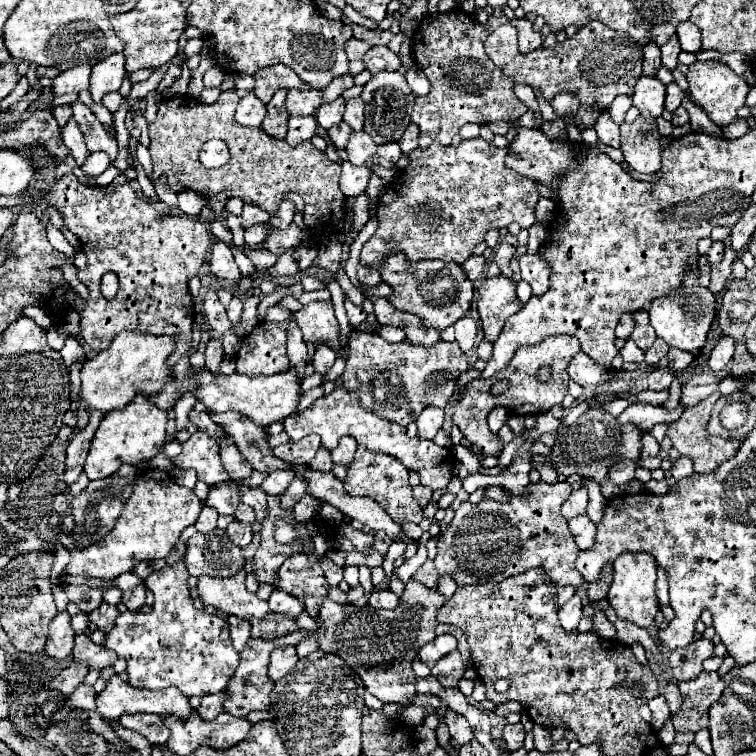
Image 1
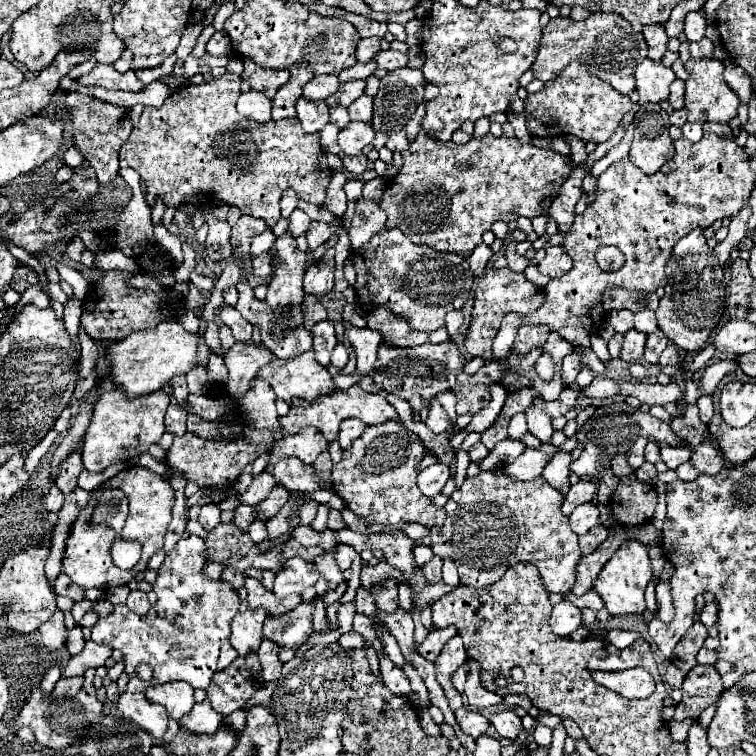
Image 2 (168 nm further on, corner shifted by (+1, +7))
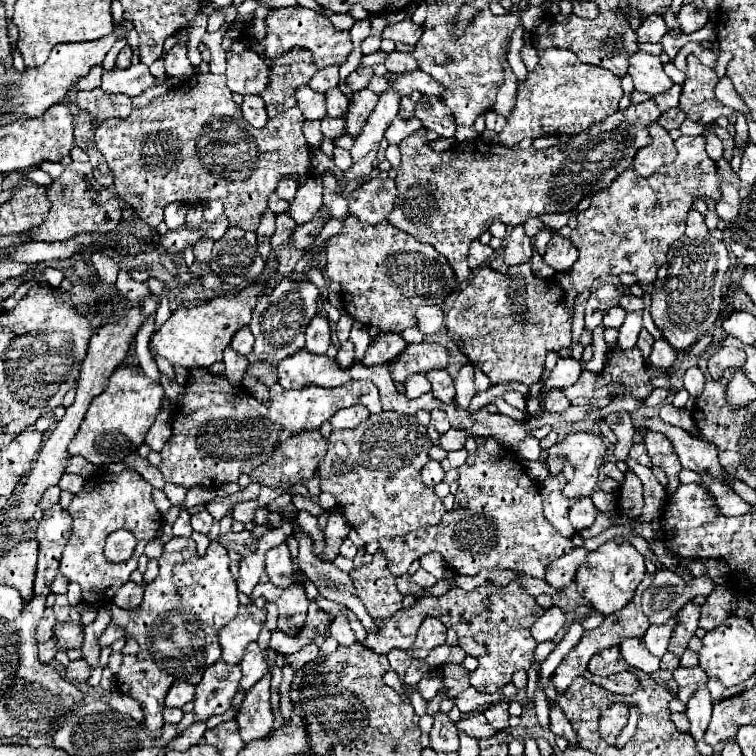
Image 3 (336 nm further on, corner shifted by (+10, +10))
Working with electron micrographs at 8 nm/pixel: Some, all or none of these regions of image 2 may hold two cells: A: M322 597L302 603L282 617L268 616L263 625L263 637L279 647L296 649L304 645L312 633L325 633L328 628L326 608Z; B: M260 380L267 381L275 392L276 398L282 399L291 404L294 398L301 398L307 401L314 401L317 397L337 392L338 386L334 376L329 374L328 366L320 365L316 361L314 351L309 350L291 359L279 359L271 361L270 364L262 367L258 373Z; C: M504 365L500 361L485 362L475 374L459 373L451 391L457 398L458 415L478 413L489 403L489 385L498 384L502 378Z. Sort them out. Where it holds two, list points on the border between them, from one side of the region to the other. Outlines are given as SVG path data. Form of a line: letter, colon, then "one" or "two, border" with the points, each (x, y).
A: two, border (314, 600), (313, 616), (314, 631)
B: one
C: one

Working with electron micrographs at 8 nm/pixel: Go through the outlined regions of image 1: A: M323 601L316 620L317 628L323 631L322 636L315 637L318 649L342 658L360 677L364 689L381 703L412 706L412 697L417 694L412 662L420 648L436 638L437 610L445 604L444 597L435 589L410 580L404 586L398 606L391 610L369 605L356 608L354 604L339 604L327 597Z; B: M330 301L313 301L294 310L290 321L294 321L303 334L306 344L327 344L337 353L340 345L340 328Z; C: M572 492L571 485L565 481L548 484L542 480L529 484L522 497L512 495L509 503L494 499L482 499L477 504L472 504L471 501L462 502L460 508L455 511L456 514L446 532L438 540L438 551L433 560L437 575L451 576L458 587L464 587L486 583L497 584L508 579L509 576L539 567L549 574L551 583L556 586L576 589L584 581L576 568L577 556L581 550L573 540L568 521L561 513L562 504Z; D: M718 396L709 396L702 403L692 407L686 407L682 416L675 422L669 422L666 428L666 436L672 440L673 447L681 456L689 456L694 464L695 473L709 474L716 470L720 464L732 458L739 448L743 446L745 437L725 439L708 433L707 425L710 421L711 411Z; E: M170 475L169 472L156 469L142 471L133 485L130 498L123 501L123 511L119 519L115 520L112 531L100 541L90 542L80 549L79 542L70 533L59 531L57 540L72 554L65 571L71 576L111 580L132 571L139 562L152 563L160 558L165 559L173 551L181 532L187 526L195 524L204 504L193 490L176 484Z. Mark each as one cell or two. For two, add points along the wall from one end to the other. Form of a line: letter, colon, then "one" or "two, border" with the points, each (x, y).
A: one
B: one
C: one
D: one
E: one

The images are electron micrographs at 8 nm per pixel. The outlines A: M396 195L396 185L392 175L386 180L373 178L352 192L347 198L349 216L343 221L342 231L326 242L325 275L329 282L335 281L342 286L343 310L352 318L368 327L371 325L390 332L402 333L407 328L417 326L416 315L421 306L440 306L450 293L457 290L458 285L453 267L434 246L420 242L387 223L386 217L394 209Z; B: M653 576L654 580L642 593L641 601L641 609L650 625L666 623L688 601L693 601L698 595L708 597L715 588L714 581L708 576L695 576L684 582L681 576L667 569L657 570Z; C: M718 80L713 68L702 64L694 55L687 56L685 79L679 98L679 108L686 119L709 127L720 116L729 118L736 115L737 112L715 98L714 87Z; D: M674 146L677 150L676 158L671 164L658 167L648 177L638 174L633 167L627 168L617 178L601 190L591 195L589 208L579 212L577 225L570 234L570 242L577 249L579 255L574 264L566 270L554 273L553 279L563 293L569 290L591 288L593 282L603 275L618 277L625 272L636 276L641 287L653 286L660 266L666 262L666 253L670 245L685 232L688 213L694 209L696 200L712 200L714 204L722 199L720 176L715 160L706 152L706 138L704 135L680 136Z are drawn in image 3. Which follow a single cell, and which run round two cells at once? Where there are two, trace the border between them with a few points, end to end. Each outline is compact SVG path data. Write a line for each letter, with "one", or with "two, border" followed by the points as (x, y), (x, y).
A: two, border (349, 215), (353, 215), (363, 223), (375, 223), (382, 219), (385, 220)
B: one
C: one
D: one

